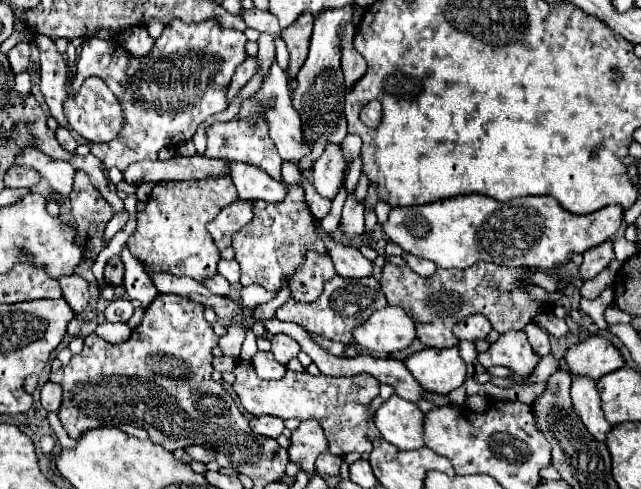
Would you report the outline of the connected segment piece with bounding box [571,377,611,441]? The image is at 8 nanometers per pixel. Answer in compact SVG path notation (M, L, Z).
M573 377L571 399L573 399L573 407L577 409L579 417L583 419L585 427L589 429L589 433L597 441L605 441L607 433L611 431L611 425L603 417L597 383L589 377Z

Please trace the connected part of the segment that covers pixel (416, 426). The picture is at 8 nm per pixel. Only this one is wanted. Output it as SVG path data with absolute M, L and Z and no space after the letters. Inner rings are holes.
M399 395L387 399L375 413L375 423L381 437L397 449L421 449L425 445L423 419L425 413L413 401Z

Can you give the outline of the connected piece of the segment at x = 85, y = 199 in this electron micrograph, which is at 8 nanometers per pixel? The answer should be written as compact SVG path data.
M85 171L75 173L75 185L71 193L71 213L77 227L77 243L93 253L103 251L107 245L103 239L105 225L113 217L113 207L93 187Z

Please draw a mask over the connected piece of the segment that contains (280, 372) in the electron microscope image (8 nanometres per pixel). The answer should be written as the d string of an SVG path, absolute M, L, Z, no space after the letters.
M257 351L251 357L251 365L255 367L255 373L261 379L281 379L285 375L285 371L287 371L287 367L277 363L271 353L263 353L263 351Z

